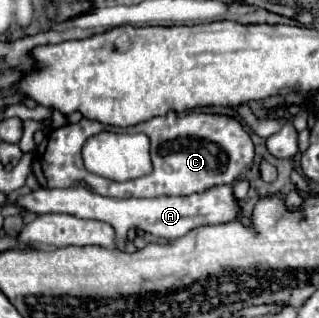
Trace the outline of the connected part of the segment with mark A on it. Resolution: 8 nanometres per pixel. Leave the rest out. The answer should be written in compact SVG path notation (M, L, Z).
M223 184L217 188L209 188L199 194L191 196L157 196L157 198L105 198L99 196L85 186L71 186L63 190L51 190L51 188L39 188L27 196L17 198L17 206L25 208L35 214L55 214L65 212L77 218L91 218L91 220L103 220L113 226L117 232L117 248L123 250L127 232L131 228L142 228L146 233L175 240L185 236L189 230L203 226L203 224L223 224L241 220L241 206L239 200L233 194L231 184Z

